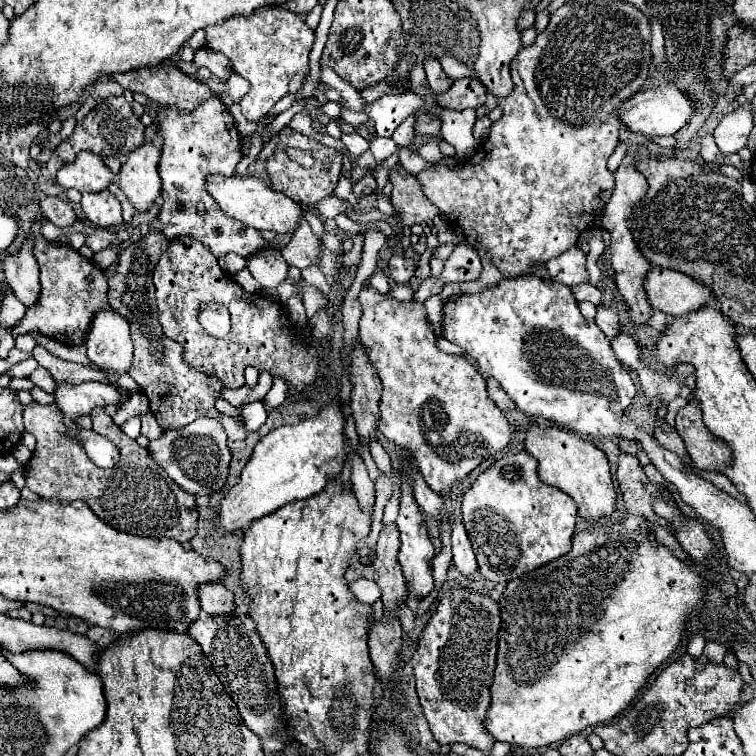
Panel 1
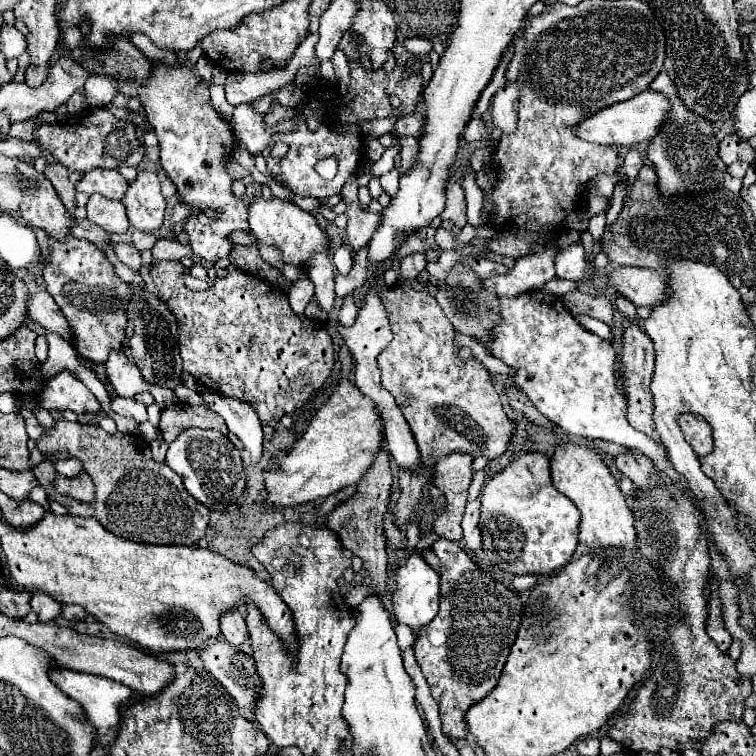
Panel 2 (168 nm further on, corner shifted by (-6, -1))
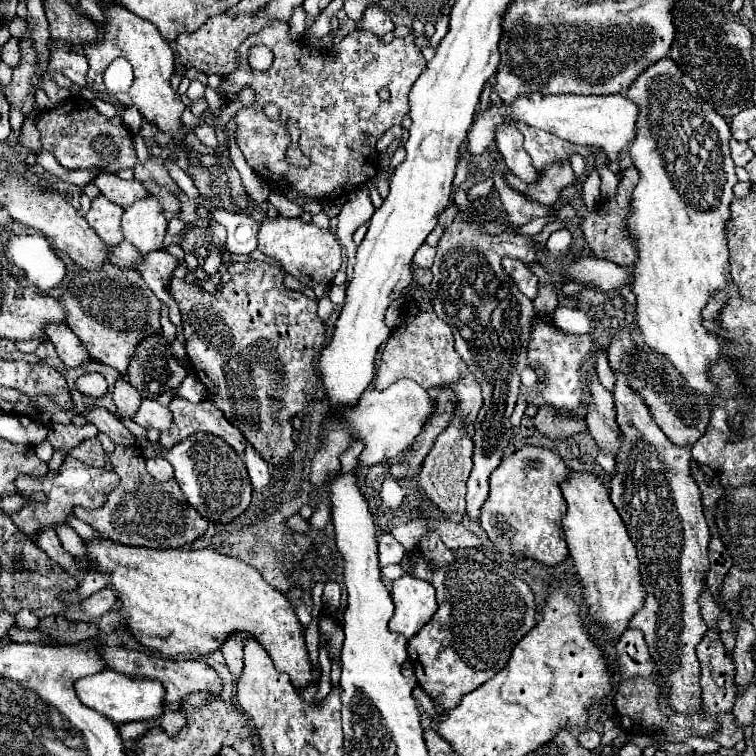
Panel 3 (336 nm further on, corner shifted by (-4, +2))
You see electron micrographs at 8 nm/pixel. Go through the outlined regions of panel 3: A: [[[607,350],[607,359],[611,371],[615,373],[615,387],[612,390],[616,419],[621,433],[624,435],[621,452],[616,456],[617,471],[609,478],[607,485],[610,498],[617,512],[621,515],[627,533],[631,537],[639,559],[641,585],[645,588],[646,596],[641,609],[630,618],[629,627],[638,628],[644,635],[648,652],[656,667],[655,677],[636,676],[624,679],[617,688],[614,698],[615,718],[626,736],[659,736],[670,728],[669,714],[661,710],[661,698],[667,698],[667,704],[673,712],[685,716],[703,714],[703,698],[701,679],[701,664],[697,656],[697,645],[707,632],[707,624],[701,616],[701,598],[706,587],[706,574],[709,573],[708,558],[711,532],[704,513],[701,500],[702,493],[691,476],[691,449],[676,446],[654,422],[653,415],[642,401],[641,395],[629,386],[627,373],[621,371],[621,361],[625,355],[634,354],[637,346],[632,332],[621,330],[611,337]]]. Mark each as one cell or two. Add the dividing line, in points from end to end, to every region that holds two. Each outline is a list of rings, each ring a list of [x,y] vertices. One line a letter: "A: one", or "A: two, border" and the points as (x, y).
A: one

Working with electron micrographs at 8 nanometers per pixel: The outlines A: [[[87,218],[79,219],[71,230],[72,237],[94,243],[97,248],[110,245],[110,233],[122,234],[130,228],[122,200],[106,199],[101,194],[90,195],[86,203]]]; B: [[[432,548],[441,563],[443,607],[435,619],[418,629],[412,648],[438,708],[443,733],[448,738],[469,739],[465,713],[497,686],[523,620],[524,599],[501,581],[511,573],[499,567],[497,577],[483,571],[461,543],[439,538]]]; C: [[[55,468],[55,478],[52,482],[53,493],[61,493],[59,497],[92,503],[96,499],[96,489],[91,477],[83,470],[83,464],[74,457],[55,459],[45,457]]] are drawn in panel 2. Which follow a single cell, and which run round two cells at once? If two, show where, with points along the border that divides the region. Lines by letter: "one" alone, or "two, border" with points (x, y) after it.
A: two, border (86, 219), (103, 228), (108, 233)
B: one
C: two, border (83, 470), (72, 476), (56, 472)

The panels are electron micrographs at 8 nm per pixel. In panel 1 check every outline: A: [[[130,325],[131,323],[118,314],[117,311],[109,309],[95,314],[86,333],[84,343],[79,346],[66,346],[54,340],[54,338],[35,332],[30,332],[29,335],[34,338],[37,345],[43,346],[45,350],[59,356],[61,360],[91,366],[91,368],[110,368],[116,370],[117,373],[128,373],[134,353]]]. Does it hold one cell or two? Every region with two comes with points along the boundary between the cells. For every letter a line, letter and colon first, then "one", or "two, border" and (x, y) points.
A: two, border (84, 342), (86, 355), (98, 367)

